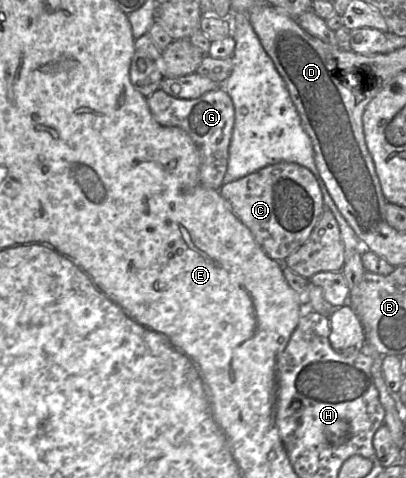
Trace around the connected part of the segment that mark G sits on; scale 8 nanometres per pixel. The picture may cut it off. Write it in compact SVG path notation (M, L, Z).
M220 85L195 99L170 96L158 89L147 98L153 118L163 126L183 129L194 142L200 157L200 181L203 186L219 190L229 159L229 146L234 126L234 106L230 96Z

